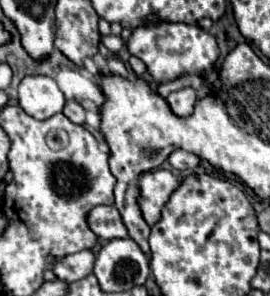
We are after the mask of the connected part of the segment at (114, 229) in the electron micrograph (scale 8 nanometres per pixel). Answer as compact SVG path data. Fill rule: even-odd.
M100 205L100 207L94 207L88 215L88 223L92 227L92 231L104 239L104 241L110 241L110 239L124 239L128 237L128 231L120 219L120 213L116 211L116 207L108 207L108 205Z

